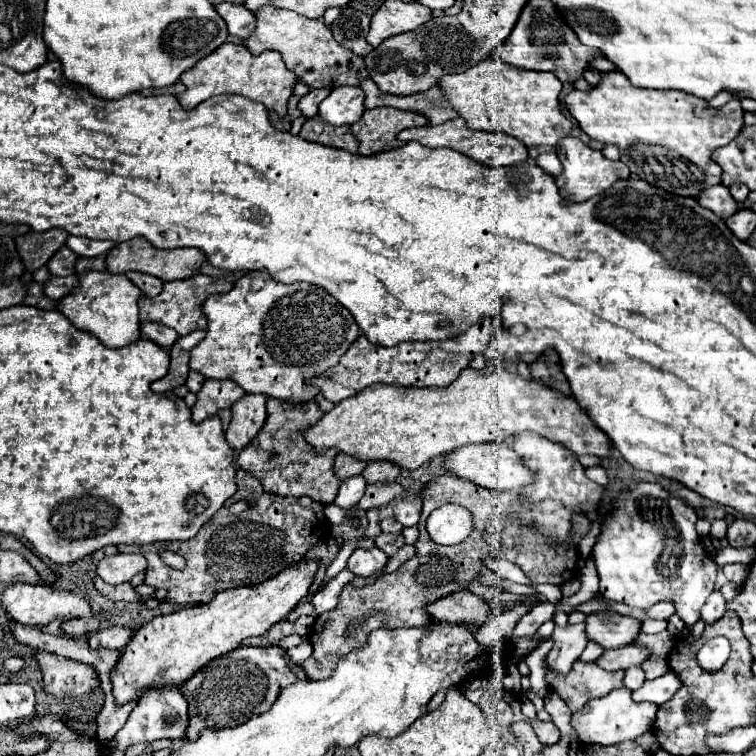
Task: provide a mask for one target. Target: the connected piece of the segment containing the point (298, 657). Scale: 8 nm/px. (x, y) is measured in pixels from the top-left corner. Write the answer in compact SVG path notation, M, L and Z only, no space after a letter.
M302 641L298 647L292 647L292 649L288 649L286 651L288 655L290 655L290 659L292 659L292 663L296 663L296 665L300 665L302 661L306 661L310 655L312 655L312 645L308 643L308 641Z

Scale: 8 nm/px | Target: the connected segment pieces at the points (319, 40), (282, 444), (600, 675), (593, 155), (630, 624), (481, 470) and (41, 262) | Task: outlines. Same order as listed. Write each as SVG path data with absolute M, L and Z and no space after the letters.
M264 5L262 9L254 11L256 15L256 27L250 33L250 37L244 41L246 49L252 55L260 55L266 49L278 51L282 55L282 61L286 67L296 73L300 79L304 79L310 87L326 87L334 89L340 85L358 85L360 79L368 77L366 65L362 57L354 55L352 51L338 45L330 33L330 29L318 21L318 19L306 19L294 11L276 9L270 5Z
M268 399L268 419L256 439L240 451L238 467L246 473L254 475L266 493L276 495L292 495L292 497L310 497L322 505L334 503L340 479L334 475L334 457L336 449L328 449L326 453L314 453L314 447L304 439L304 431L314 425L324 413L320 411L316 401L306 403L288 403L278 399Z
M576 661L566 673L566 677L554 677L554 673L546 673L546 683L552 691L556 691L572 713L580 711L590 699L608 695L616 687L624 687L624 671L604 671L596 663Z
M564 137L562 141L558 141L556 153L562 161L562 173L554 179L556 179L556 185L558 185L558 193L562 197L566 197L568 201L586 201L594 195L606 191L608 187L612 187L614 181L630 177L630 169L622 161L606 159L600 151L590 149L588 145L584 145L576 137Z
M616 611L590 613L586 617L588 639L594 639L604 649L618 649L622 645L634 643L640 635L642 623L630 615L620 615Z
M480 443L480 445L462 445L454 449L454 453L448 453L444 457L444 467L454 473L460 479L472 481L480 487L492 489L492 491L508 491L508 489L520 489L522 485L528 485L534 481L534 475L522 459L504 443Z
M50 229L44 233L28 231L16 237L16 249L26 265L26 271L34 271L46 265L46 261L66 243L68 233L64 229Z

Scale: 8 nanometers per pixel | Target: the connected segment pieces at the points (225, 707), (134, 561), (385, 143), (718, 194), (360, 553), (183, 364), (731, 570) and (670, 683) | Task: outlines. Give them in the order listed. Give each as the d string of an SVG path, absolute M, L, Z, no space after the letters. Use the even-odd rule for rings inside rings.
M238 647L216 661L210 661L206 669L200 669L180 685L182 695L188 701L188 727L186 737L190 741L198 739L202 729L224 729L240 725L252 717L250 709L258 709L258 715L268 711L278 693L284 689L288 681L278 677L278 647ZM260 703L260 705L254 705Z
M116 553L112 557L104 557L96 565L98 577L110 585L130 581L136 573L140 573L144 569L146 569L146 559L142 555L126 555L126 553Z
M378 107L366 109L362 119L352 125L354 137L360 141L360 155L374 155L380 151L396 149L402 143L396 135L408 127L422 127L428 119L414 111L400 111L394 107ZM362 129L362 131L360 131Z
M714 185L710 189L704 189L702 195L698 195L696 201L722 219L728 219L730 215L734 215L738 211L736 201L732 199L728 187L724 187L724 185Z
M376 545L370 549L358 547L348 559L348 569L352 573L356 573L358 577L368 577L374 571L382 569L386 565L386 561L388 561L388 557L380 547L376 547Z
M194 331L190 335L178 337L178 341L170 347L170 369L168 369L166 377L162 377L150 385L154 393L166 393L166 391L172 391L174 387L186 383L186 377L190 371L190 367L188 367L190 349L196 343L200 343L204 339L204 335L206 335L206 331Z
M726 565L726 567L722 567L722 571L728 577L728 581L734 581L738 585L742 585L742 581L748 575L748 567L744 567L744 565Z
M668 669L666 675L646 681L638 691L632 693L632 697L634 701L652 701L656 705L662 705L668 699L672 699L680 687L682 687L682 681L672 673L672 669Z

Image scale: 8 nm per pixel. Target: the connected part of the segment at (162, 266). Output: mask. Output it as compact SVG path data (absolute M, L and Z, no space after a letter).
M130 239L124 243L118 243L112 253L106 255L106 269L110 273L126 273L126 271L142 271L148 275L154 275L162 281L174 281L174 279L186 279L190 277L200 265L204 263L204 253L200 249L156 249L146 239Z

